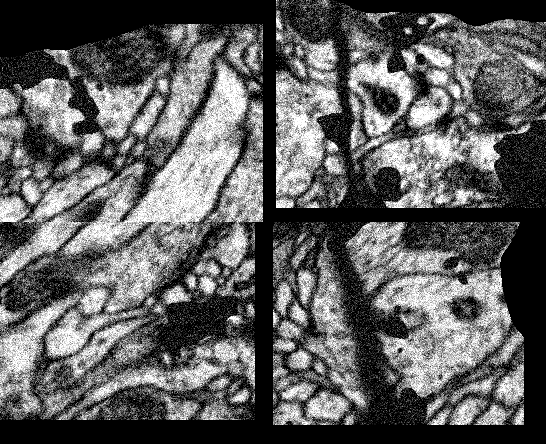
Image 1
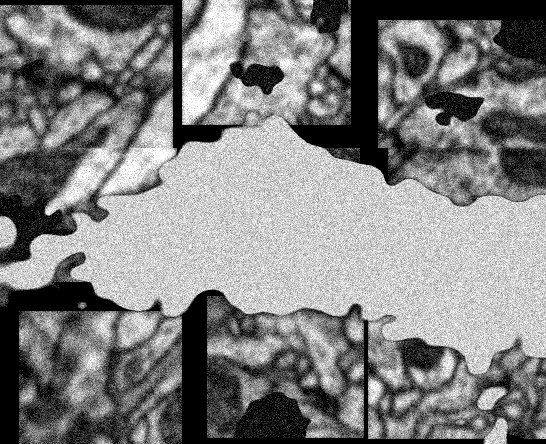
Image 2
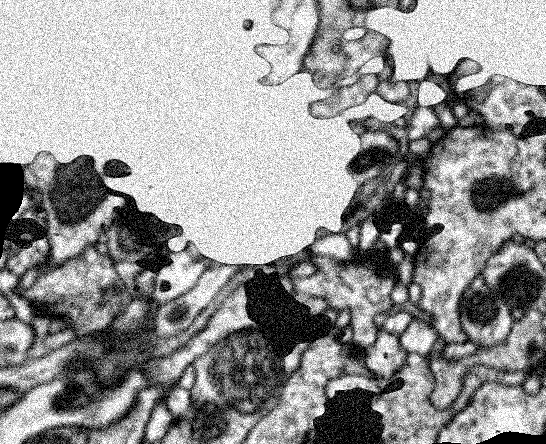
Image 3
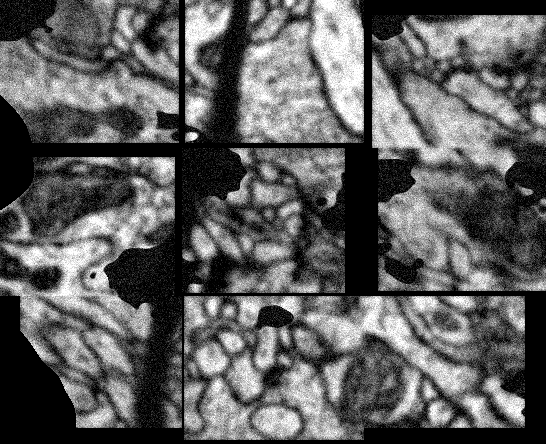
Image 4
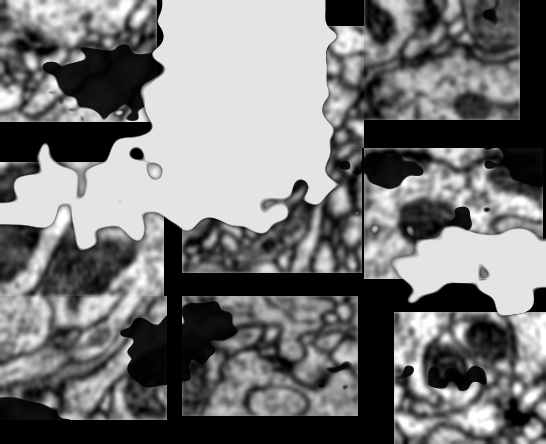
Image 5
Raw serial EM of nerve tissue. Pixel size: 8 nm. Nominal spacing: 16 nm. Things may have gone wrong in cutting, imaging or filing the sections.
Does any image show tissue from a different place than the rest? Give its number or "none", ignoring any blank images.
none

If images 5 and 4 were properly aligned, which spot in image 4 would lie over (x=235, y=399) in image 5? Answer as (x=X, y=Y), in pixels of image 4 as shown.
(x=313, y=421)

